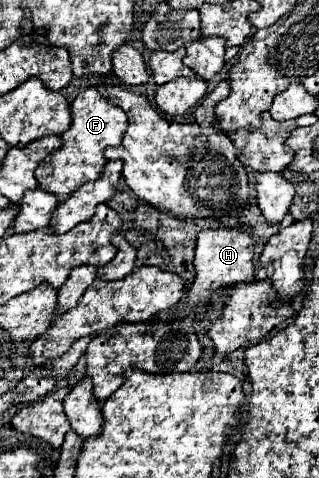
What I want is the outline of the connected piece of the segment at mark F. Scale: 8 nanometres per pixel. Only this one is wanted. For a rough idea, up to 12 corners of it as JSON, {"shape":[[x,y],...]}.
{"shape":[[84,88],[72,102],[62,148],[36,168],[40,188],[62,202],[122,142],[122,108]]}

